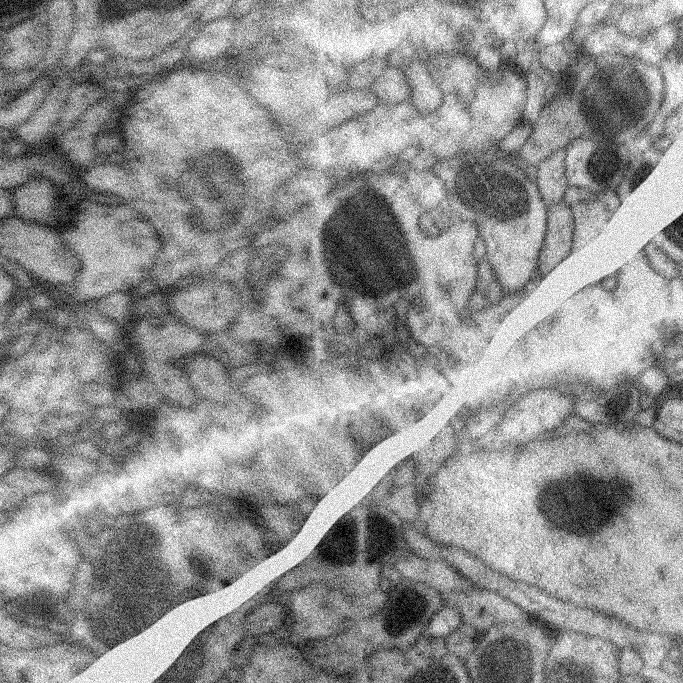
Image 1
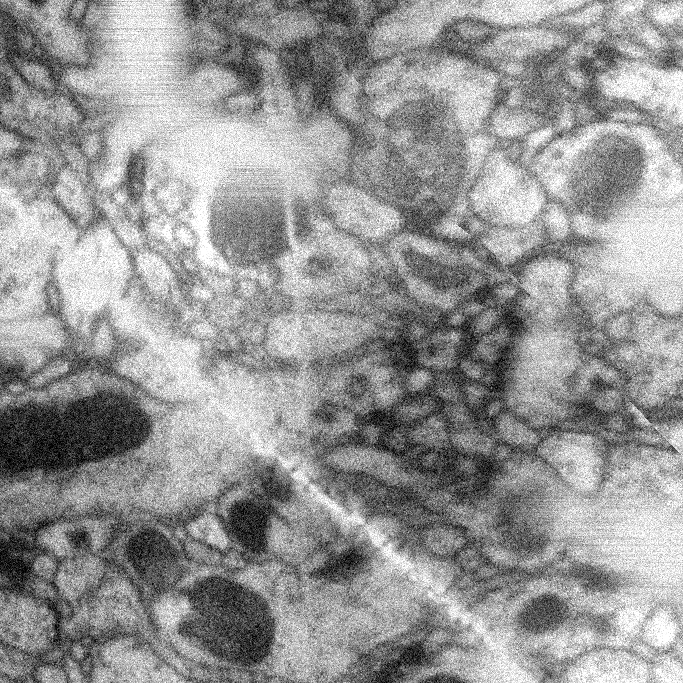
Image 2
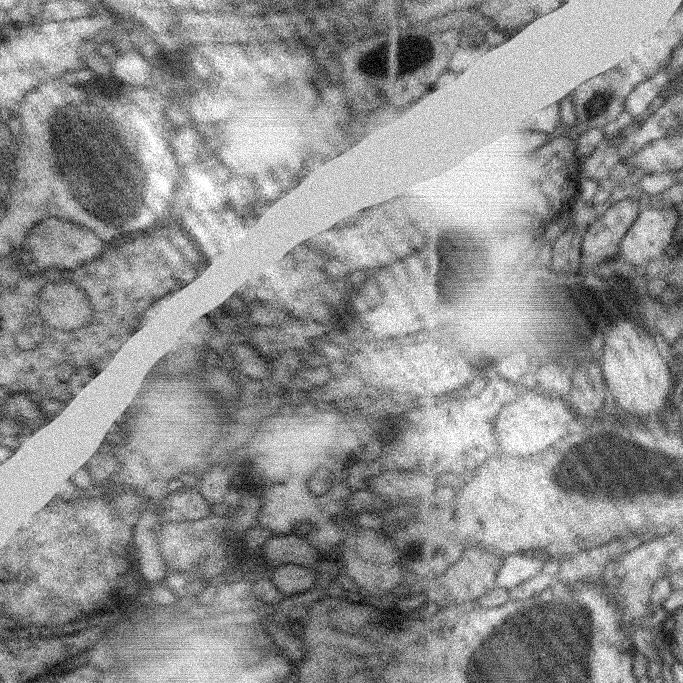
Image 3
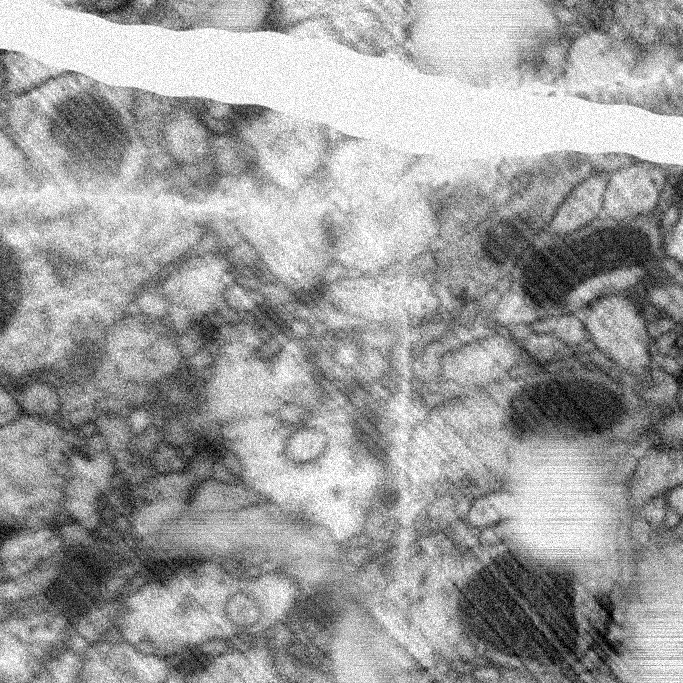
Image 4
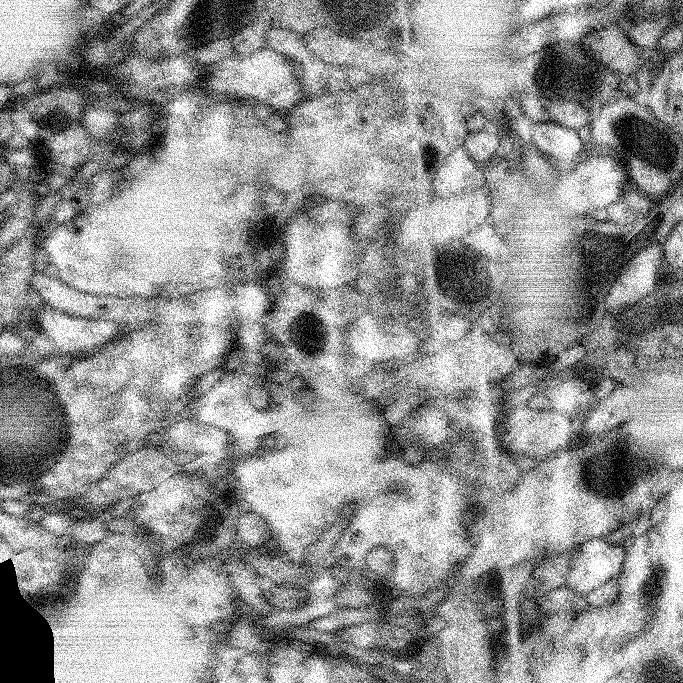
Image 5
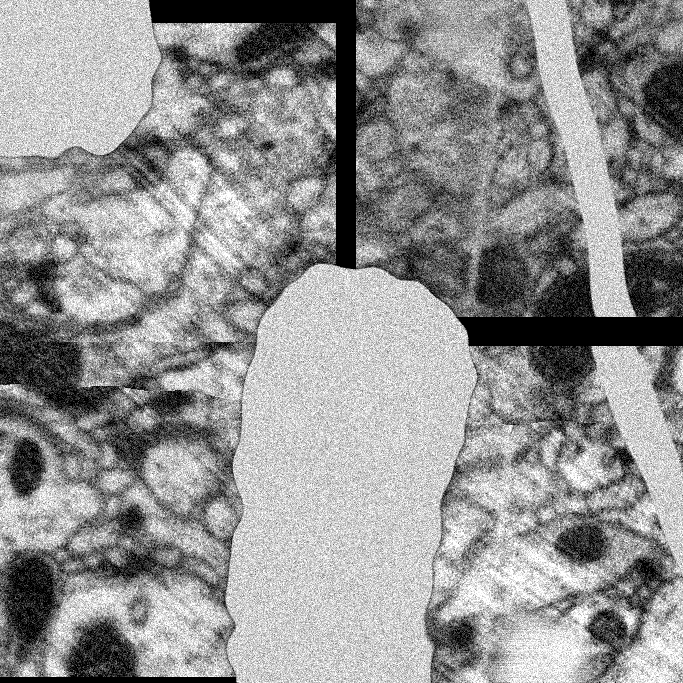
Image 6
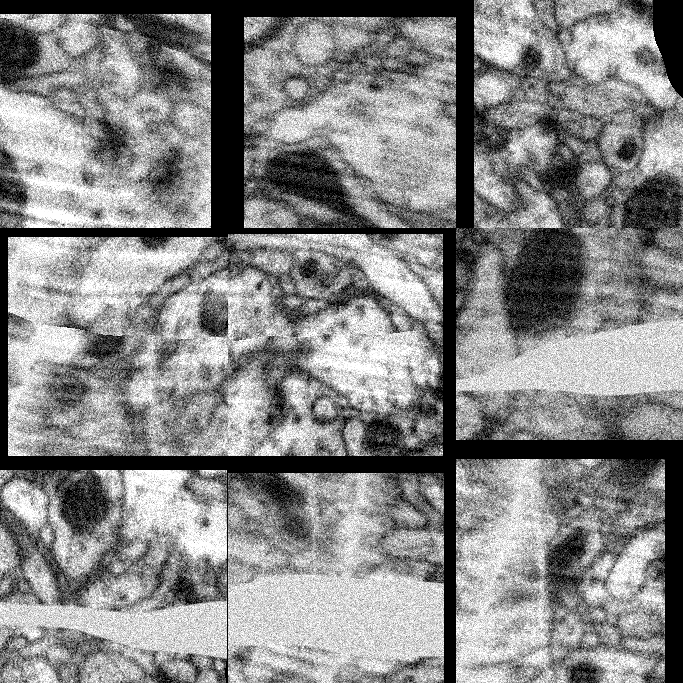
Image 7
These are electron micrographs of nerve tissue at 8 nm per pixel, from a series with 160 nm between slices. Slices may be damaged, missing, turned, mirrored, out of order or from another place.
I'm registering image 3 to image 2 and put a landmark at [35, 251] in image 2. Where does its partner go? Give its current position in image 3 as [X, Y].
[660, 272]

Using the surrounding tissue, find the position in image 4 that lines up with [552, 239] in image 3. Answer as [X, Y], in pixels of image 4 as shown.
[534, 183]

